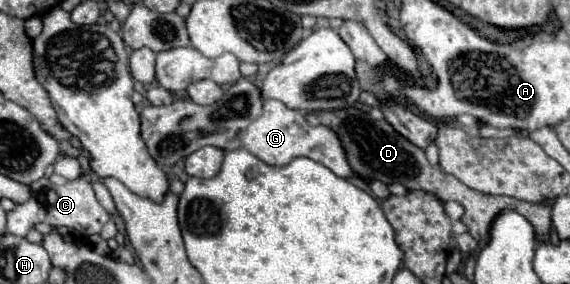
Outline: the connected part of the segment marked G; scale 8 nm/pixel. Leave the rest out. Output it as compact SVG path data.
M265 100L263 102L263 114L249 124L245 134L241 134L241 144L247 148L251 154L261 158L263 162L271 166L285 166L293 158L305 156L315 162L321 162L327 166L333 174L341 178L353 178L353 168L349 166L349 160L345 158L345 150L341 146L341 140L329 126L309 126L305 116L297 110L289 110L283 102L279 100Z

